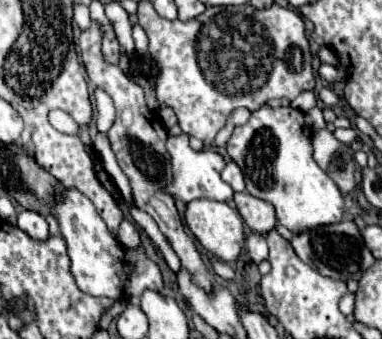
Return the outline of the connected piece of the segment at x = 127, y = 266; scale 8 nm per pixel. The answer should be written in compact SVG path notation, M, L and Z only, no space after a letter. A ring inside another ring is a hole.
M67 189L57 197L53 215L59 221L63 239L67 241L67 251L71 257L71 273L77 281L77 287L93 297L109 297L113 301L137 301L139 295L147 289L161 291L163 279L159 267L147 259L145 249L125 249L119 241L113 239L105 221L95 211L93 203L79 193L77 189Z

